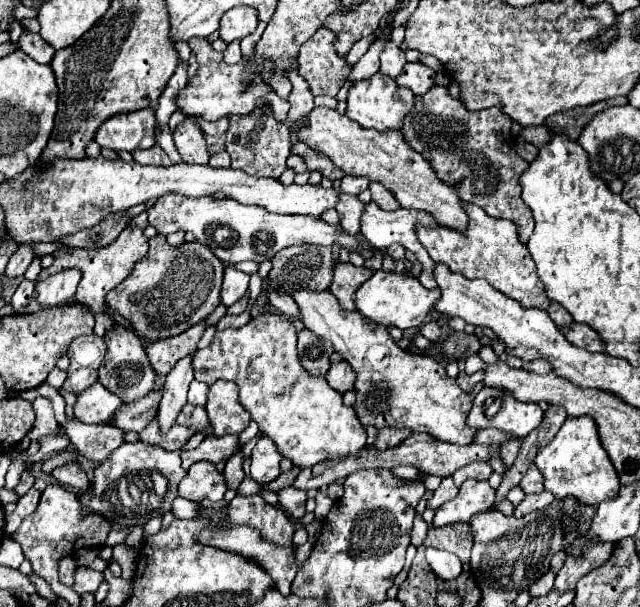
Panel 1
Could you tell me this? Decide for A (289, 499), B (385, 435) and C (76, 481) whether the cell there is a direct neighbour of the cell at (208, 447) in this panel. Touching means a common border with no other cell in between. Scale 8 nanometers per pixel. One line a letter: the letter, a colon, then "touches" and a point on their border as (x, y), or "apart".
A: apart
B: apart
C: apart

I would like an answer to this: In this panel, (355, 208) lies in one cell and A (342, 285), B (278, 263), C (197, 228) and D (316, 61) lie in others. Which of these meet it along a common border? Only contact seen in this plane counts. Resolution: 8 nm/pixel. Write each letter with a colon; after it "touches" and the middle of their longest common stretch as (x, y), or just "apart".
A: apart
B: apart
C: touches (345, 230)
D: apart

